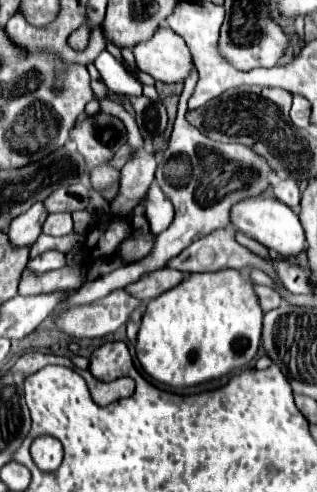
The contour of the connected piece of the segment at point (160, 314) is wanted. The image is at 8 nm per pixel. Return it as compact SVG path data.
M239 270L187 274L183 284L149 300L137 334L137 360L151 378L169 386L195 386L221 378L235 368L249 366L255 358L261 318L253 282Z

